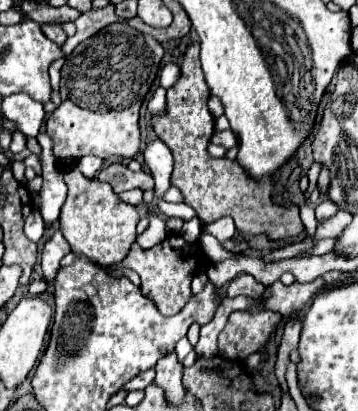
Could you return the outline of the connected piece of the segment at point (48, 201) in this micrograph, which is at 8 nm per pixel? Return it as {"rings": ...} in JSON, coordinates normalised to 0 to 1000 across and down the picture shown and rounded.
{"rings":[[[112,321],[103,343],[120,360],[115,399],[120,399],[120,457],[115,457],[115,526],[126,540],[154,540],[165,530],[170,501],[187,482],[187,448],[176,438],[176,409],[159,404],[159,384],[148,375],[148,350],[131,324]]]}

